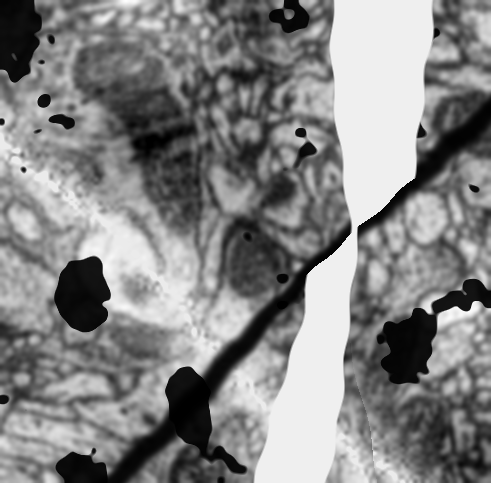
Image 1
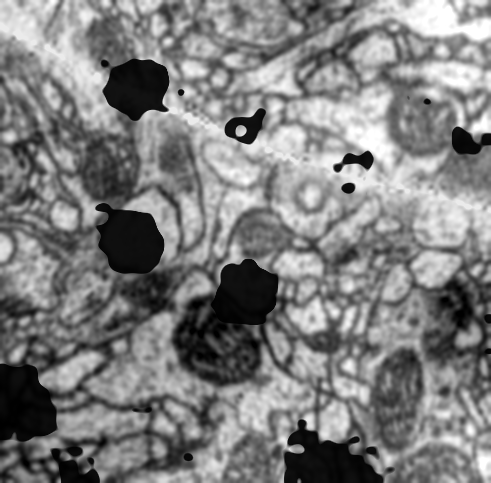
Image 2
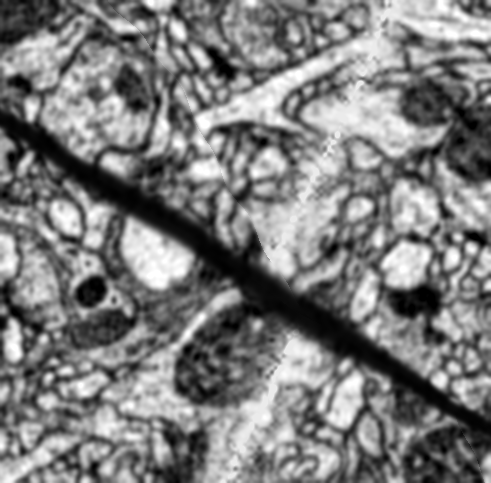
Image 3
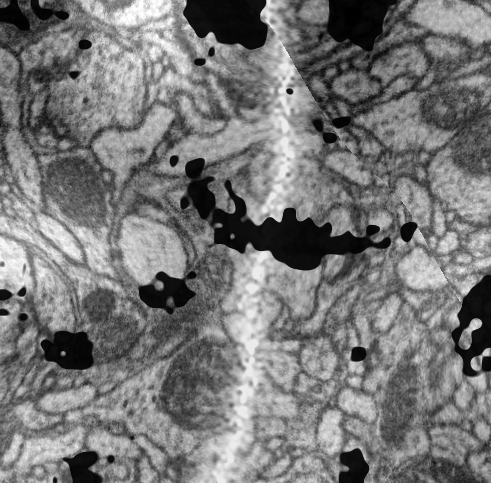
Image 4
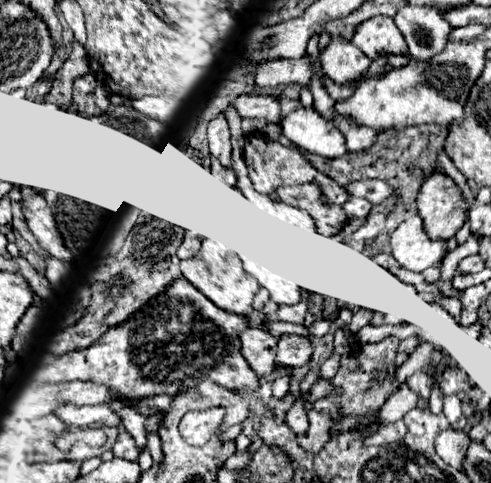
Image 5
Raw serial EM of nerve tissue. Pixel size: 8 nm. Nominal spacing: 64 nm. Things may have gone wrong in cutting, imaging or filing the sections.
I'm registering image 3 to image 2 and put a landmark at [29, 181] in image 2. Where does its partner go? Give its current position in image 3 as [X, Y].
[17, 170]

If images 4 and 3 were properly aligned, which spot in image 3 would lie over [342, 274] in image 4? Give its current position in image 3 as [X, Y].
[316, 270]

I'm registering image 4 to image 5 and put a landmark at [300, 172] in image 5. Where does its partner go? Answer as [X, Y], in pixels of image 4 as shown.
[331, 198]

